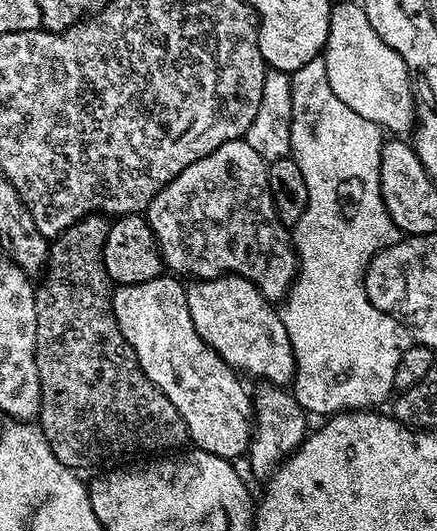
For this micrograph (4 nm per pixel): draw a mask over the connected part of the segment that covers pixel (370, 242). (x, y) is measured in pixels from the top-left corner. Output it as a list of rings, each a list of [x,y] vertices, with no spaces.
[[[318,56],[315,60],[303,64],[303,68],[292,71],[289,83],[291,84],[291,157],[296,160],[299,168],[303,171],[303,180],[307,180],[307,208],[303,212],[303,216],[299,216],[297,225],[292,227],[291,230],[293,249],[297,252],[297,276],[293,280],[293,286],[289,289],[287,297],[279,306],[283,328],[287,328],[287,336],[291,336],[291,348],[295,356],[295,372],[291,383],[291,393],[294,400],[309,416],[314,416],[314,414],[332,416],[343,414],[346,410],[377,408],[377,405],[385,397],[388,399],[394,393],[395,368],[398,367],[399,360],[402,360],[405,350],[411,345],[411,334],[405,323],[400,318],[394,318],[393,315],[375,308],[375,304],[371,304],[371,300],[365,291],[365,270],[368,268],[369,262],[383,248],[401,241],[403,237],[401,230],[395,224],[395,220],[391,220],[381,195],[379,164],[381,163],[383,131],[380,126],[371,124],[371,120],[359,116],[359,112],[347,108],[347,104],[343,104],[343,100],[339,100],[339,96],[335,96],[335,92],[331,92],[324,57]]]

